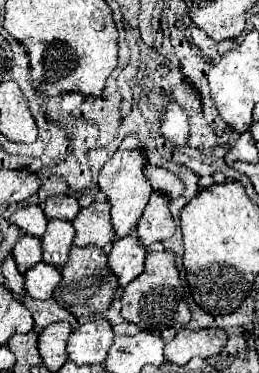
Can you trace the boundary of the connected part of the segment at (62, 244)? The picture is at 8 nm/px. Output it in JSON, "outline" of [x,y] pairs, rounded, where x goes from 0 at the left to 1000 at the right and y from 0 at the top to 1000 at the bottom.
{"outline":[[[197,587],[181,598],[181,619],[158,635],[166,662],[166,700],[205,716],[243,716],[259,705],[266,668],[282,657],[282,603],[266,592]]]}

